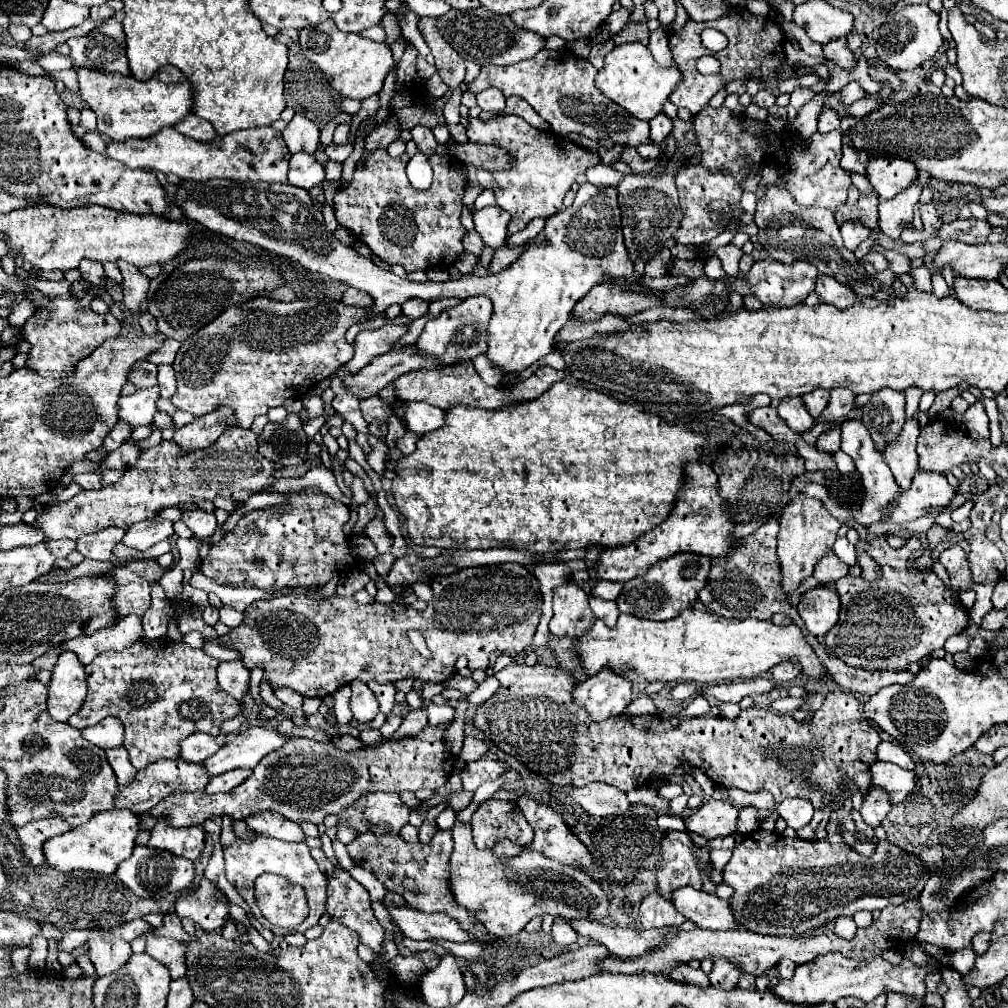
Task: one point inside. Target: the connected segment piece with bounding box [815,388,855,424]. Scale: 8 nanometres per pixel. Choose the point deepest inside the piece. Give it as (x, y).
(842, 402)

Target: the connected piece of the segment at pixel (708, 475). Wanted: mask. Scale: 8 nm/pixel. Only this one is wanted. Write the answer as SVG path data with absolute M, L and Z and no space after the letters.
M705 460L683 462L683 486L669 516L653 530L635 538L635 542L601 550L593 570L599 580L627 582L633 576L645 574L655 562L667 560L669 556L679 552L691 552L709 558L725 554L737 542L731 538L733 524L727 520L725 510L727 502L723 502L717 494L717 474L711 470L711 466L705 464Z

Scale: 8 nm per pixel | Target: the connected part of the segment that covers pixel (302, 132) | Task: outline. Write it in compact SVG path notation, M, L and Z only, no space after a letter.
M295 114L295 118L283 130L283 138L291 154L297 154L297 152L313 154L319 142L319 128L309 118Z

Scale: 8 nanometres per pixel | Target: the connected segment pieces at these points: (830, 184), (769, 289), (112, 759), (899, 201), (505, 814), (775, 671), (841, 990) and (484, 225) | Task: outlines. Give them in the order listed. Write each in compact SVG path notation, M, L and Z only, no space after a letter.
M705 106L699 114L695 114L695 136L701 146L701 162L707 170L727 170L733 174L737 182L743 178L751 178L751 170L743 170L743 158L751 158L751 162L759 162L759 172L765 164L779 164L777 186L789 190L801 206L823 206L835 212L837 206L847 202L847 190L851 186L849 174L839 166L841 160L841 130L833 130L829 134L813 134L811 142L799 144L789 138L777 138L769 128L769 124L759 124L747 116L735 118L733 112L723 108Z
M767 258L767 260L757 260L747 276L739 274L737 278L727 278L727 282L709 280L707 276L703 276L689 286L671 288L665 298L665 306L673 306L673 308L683 306L683 294L687 294L687 298L707 298L707 294L711 294L711 290L715 290L715 294L727 294L727 296L729 296L729 290L737 290L741 296L755 294L767 306L771 306L771 304L773 306L795 306L795 304L803 302L809 296L809 292L815 290L815 278L817 278L817 270L809 262L783 264L773 258Z
M123 746L113 748L113 750L107 750L107 760L109 760L109 764L111 764L111 768L113 768L115 776L117 776L119 788L123 788L125 784L129 784L133 780L133 776L135 776L137 770L131 766L129 756L127 756L127 750Z
M915 182L915 186L909 186L903 194L897 194L895 198L887 200L887 204L883 204L883 200L879 200L879 226L881 230L897 240L903 226L913 222L913 206L919 200L923 182Z
M489 800L477 808L473 814L473 834L477 846L487 848L491 848L499 838L509 838L521 846L527 846L533 840L533 830L523 818L519 806L499 800Z
M779 662L777 666L771 668L771 676L773 676L777 686L783 686L785 682L791 682L799 672L801 672L799 662Z
M823 954L823 958L817 958L815 962L807 966L797 966L795 976L791 980L779 980L771 992L791 1004L823 1004L823 1002L835 1002L843 996L853 996L863 1002L871 1002L877 994L885 992L903 992L913 996L925 996L925 976L931 970L939 970L935 966L915 966L909 960L903 960L899 966L889 964L883 958L875 958L873 962L861 962L861 960L849 960L841 954Z
M487 206L473 212L473 222L477 234L483 238L483 242L491 248L501 248L507 238L507 222L509 214L503 208Z

